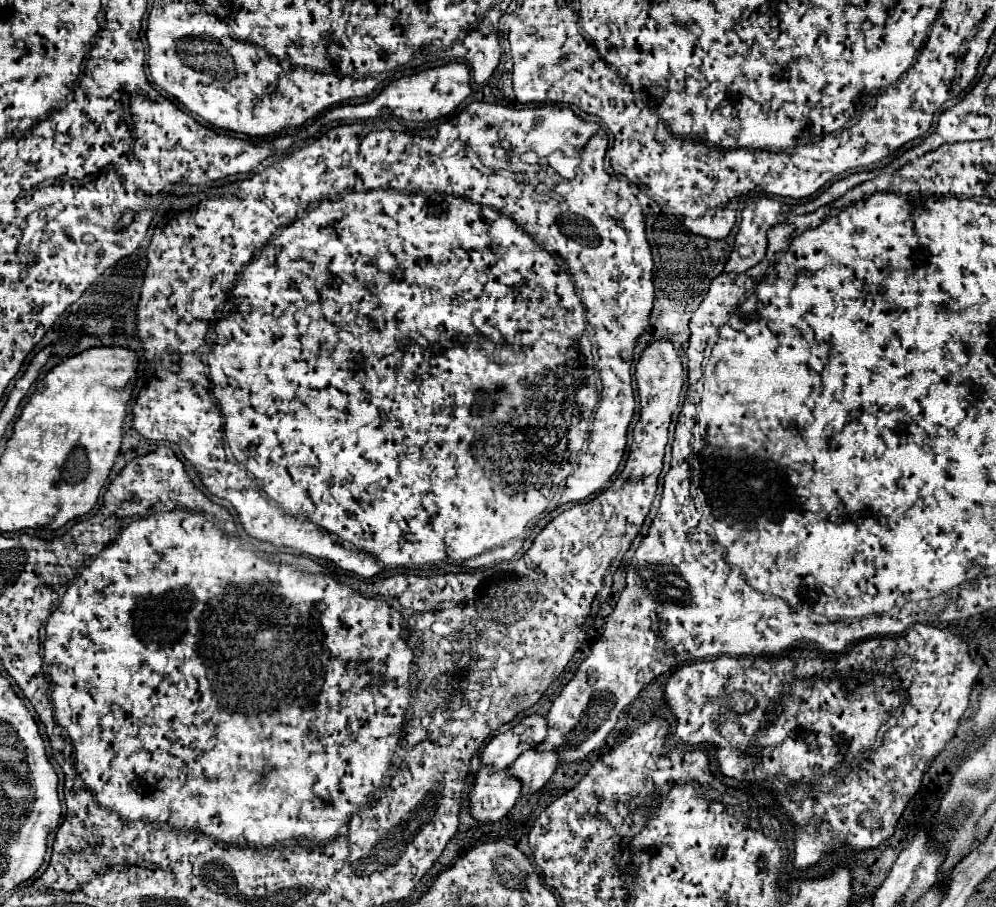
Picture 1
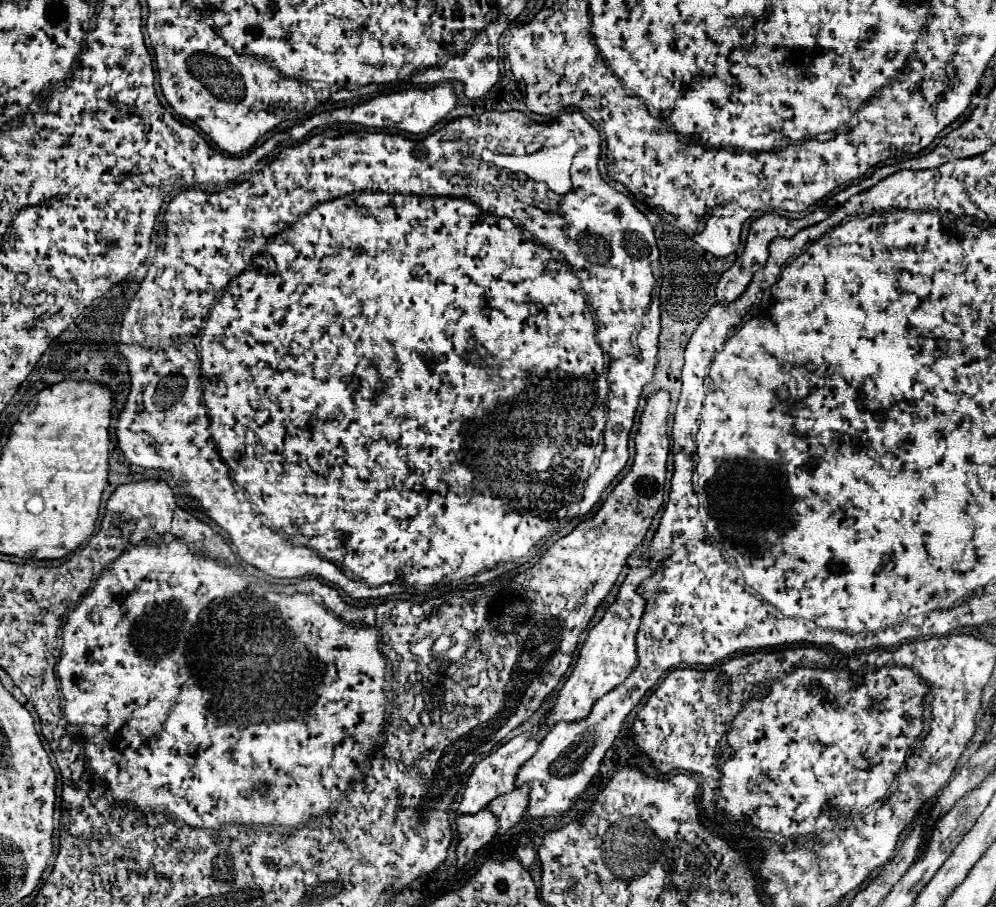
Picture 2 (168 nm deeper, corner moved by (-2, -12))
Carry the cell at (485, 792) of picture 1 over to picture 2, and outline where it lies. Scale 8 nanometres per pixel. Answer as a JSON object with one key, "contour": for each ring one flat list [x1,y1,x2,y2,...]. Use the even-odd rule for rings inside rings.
{"contour":[[482,809,478,815,460,815,456,819,458,869,462,869,472,859,472,855,496,835,496,829,498,819,488,809]]}

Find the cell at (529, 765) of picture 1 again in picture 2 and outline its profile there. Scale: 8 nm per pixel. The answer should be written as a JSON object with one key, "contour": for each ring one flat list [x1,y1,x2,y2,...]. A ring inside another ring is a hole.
{"contour":[[522,785,508,795,496,797,492,803,488,803,486,809,498,817,498,835,504,835,522,819,526,807,528,807,528,785]]}

